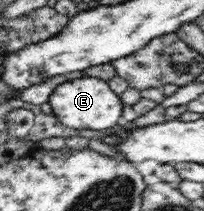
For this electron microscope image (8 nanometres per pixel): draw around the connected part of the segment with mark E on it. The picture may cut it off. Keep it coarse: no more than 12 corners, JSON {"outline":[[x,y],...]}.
{"outline":[[91,76],[66,80],[48,96],[73,130],[118,124],[121,97]]}

